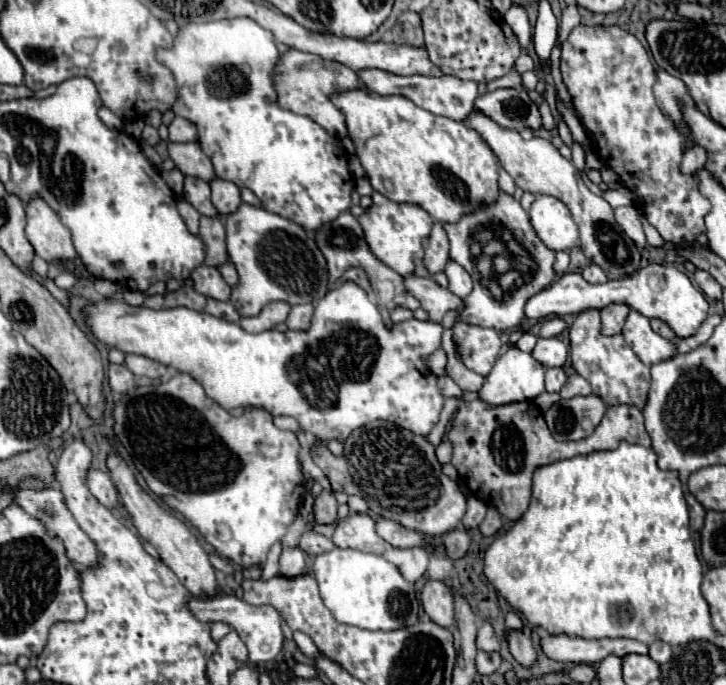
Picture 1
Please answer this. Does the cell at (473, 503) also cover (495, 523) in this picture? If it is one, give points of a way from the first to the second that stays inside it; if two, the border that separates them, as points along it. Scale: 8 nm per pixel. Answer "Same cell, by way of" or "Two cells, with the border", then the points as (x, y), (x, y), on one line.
Two cells, with the border (477, 531), (479, 524), (481, 524), (481, 522), (484, 520), (484, 517), (486, 516), (489, 506)

